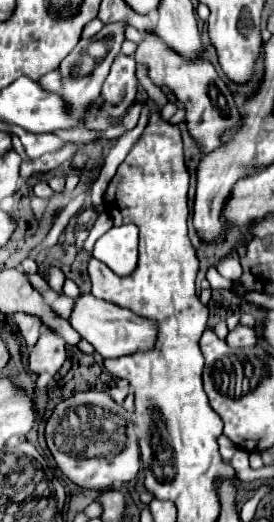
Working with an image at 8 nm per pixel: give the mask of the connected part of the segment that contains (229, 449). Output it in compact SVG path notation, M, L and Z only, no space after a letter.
M221 436L221 438L219 438L219 446L221 446L221 458L223 458L225 462L229 462L231 456L237 452L235 444L233 444L227 436Z

